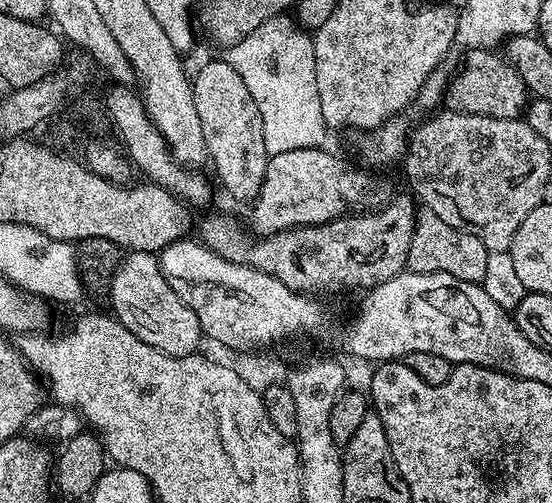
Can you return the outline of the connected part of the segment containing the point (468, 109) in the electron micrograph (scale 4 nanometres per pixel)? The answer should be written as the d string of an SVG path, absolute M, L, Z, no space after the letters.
M483 48L470 49L465 54L465 62L459 72L448 81L446 85L445 102L450 111L475 114L491 118L503 118L504 120L516 120L526 111L527 89L523 78L512 68L504 55L496 51Z

